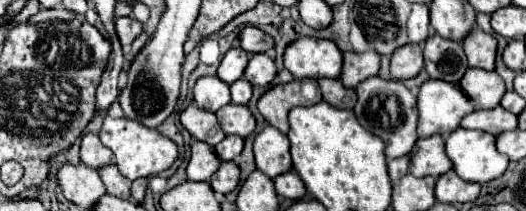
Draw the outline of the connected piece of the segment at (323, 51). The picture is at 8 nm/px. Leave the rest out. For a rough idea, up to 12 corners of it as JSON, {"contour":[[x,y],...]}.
{"contour":[[301,37],[285,49],[295,79],[339,79],[333,41]]}

